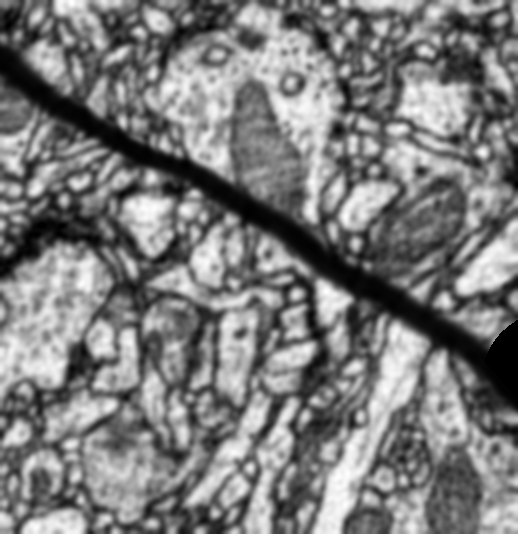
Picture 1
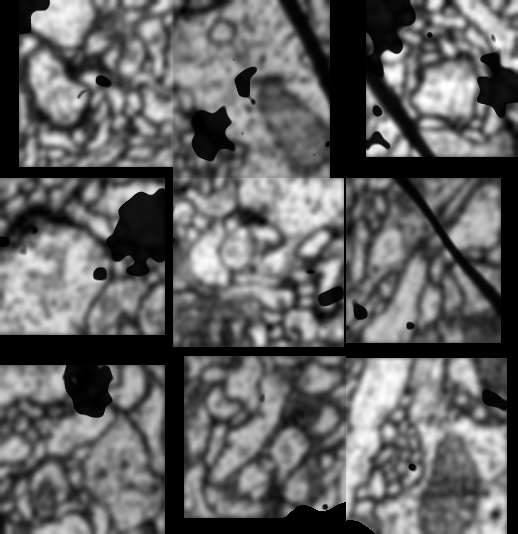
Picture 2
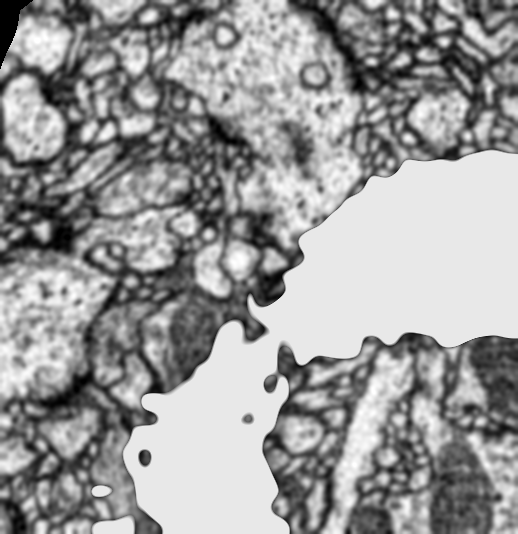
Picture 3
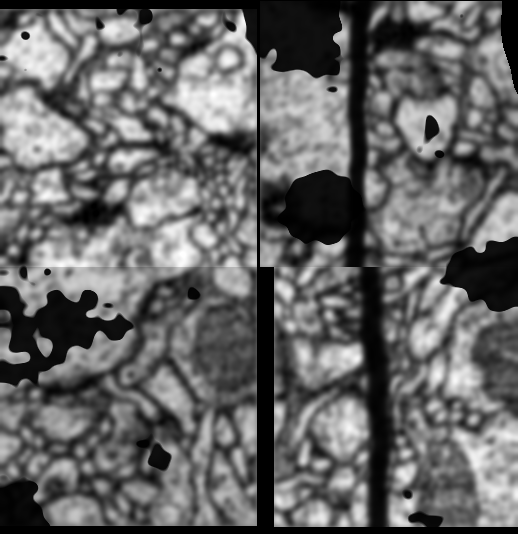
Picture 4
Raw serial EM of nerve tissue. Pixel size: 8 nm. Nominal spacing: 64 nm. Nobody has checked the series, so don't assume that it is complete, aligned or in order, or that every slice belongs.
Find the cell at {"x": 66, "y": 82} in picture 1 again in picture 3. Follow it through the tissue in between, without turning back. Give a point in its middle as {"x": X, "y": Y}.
{"x": 95, "y": 64}

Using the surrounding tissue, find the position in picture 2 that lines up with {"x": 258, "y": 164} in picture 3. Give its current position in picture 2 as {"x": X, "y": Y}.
{"x": 249, "y": 156}

